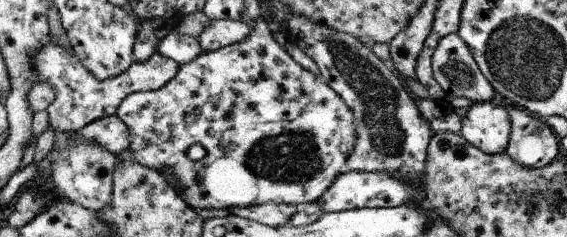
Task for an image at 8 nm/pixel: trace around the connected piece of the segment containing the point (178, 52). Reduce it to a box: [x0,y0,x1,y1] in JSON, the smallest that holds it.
[157,30,204,65]

